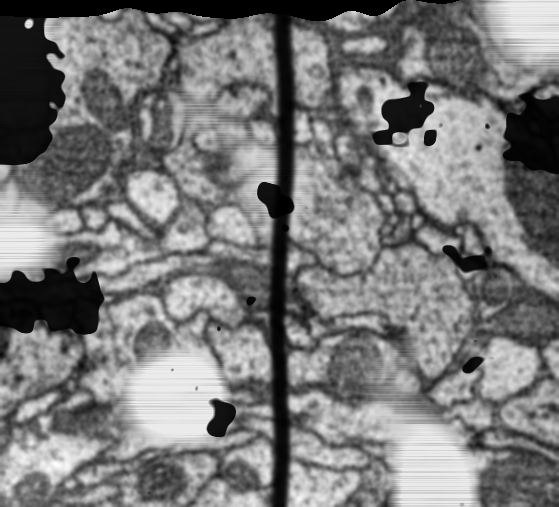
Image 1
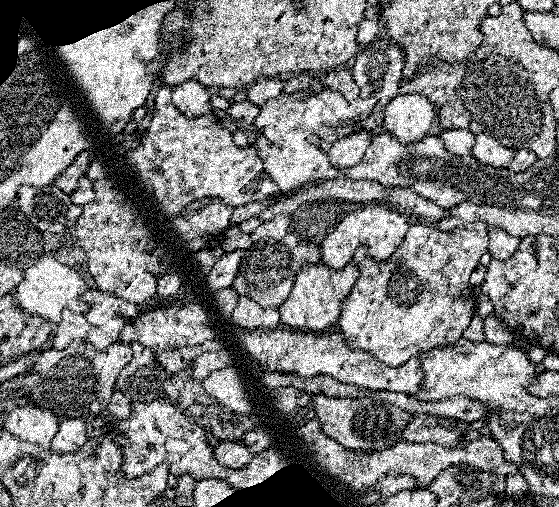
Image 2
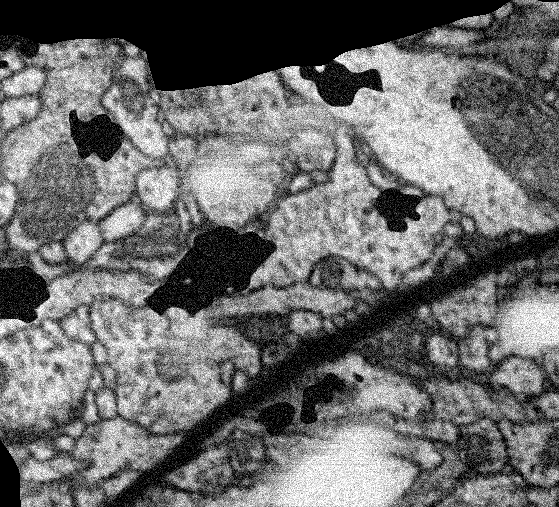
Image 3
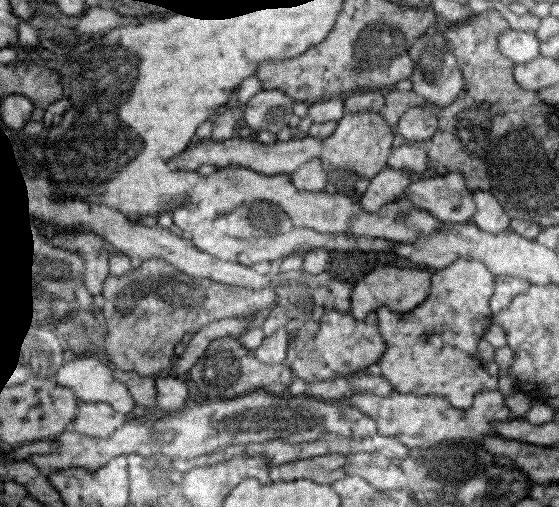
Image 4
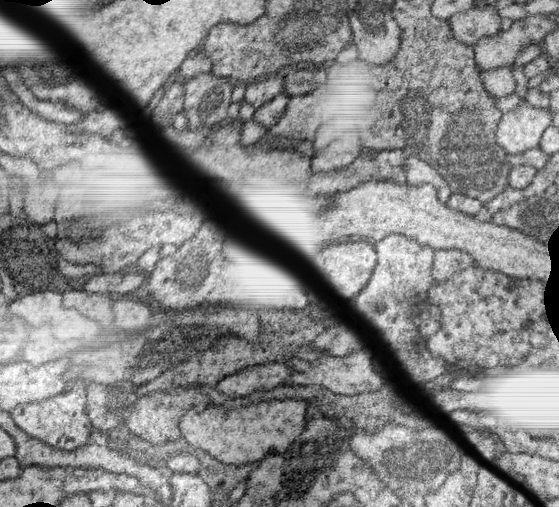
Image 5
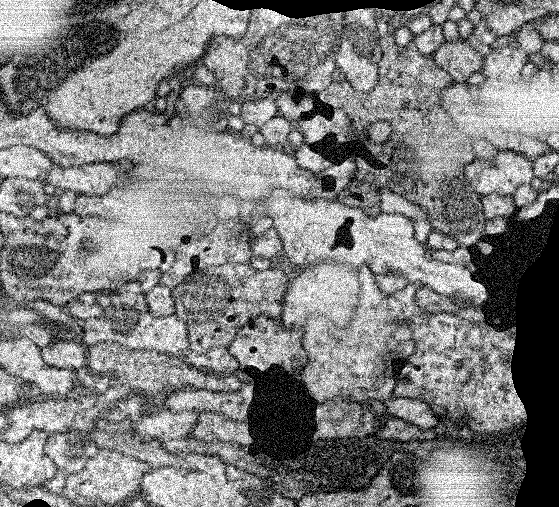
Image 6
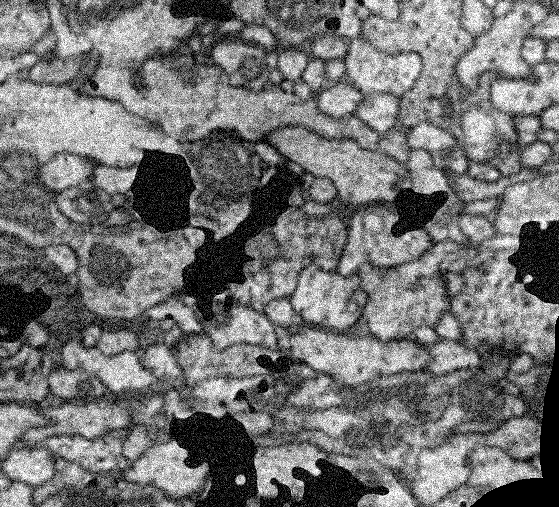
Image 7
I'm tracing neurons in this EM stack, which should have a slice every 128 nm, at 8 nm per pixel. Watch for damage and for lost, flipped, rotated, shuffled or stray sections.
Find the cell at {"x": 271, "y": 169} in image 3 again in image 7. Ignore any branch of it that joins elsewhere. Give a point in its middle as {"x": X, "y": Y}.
{"x": 316, "y": 75}

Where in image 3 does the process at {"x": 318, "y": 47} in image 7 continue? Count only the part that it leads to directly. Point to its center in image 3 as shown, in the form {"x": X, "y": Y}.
{"x": 252, "y": 102}

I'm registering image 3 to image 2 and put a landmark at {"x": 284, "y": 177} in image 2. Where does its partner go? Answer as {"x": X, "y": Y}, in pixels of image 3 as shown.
{"x": 298, "y": 277}

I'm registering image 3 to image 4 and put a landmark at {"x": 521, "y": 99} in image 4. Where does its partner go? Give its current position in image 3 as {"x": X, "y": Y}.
{"x": 46, "y": 126}

